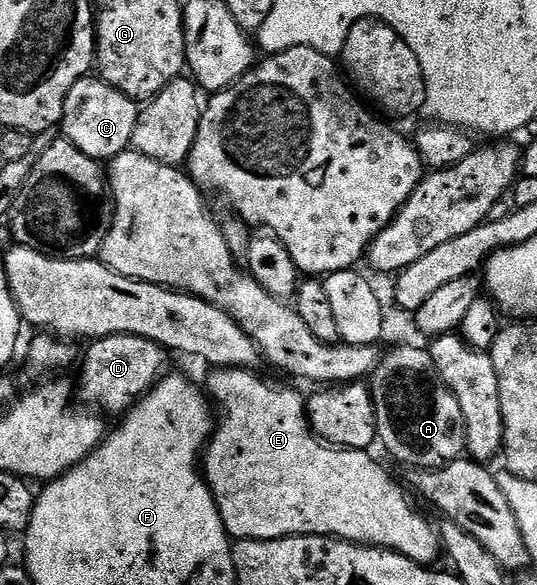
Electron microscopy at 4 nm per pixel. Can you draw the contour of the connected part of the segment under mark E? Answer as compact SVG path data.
M220 367L218 369L212 370L210 372L211 376L208 377L207 383L205 382L205 391L208 396L217 404L218 410L220 412L227 411L224 415L221 415L221 418L218 420L217 426L201 456L201 474L204 479L207 480L207 487L213 493L213 497L215 498L215 504L217 505L217 509L221 513L221 521L225 525L225 529L227 530L228 536L232 540L238 541L240 539L288 539L290 535L326 535L328 539L344 539L347 543L362 543L365 547L384 547L386 551L396 551L397 553L401 553L405 557L409 557L413 561L417 561L418 563L422 563L424 565L434 564L434 559L441 555L441 542L440 542L440 532L437 530L436 524L431 524L429 520L426 519L425 516L422 515L421 512L415 511L415 507L411 504L411 499L409 496L403 492L405 490L404 484L394 479L393 476L390 475L389 472L386 471L385 468L382 467L381 464L378 463L375 459L370 459L370 454L367 451L344 451L337 447L332 447L323 442L322 439L318 438L314 431L311 429L311 424L307 422L307 404L305 402L304 396L301 394L298 395L297 392L294 391L291 387L282 387L279 383L270 383L267 379L258 379L255 376L256 372L251 369L240 369L238 367Z

